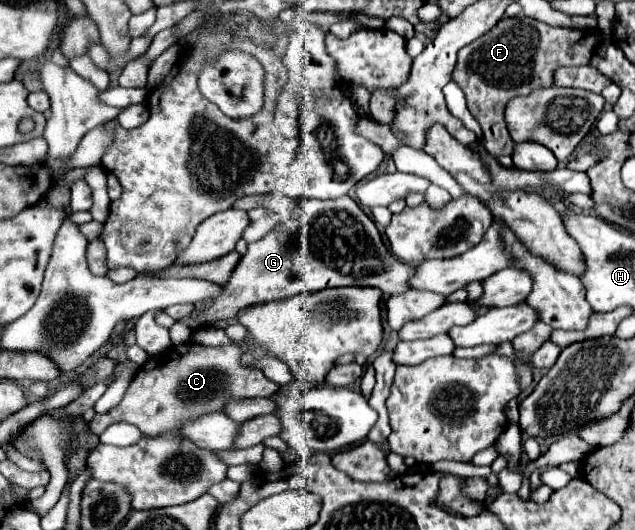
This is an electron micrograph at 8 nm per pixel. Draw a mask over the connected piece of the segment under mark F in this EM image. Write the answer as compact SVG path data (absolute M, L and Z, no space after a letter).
M503 17L489 33L459 51L459 61L451 79L461 87L471 115L483 129L483 145L491 155L513 155L513 139L505 127L505 103L537 87L553 85L553 71L561 65L587 65L601 41L599 29L579 31L551 27L531 17Z

